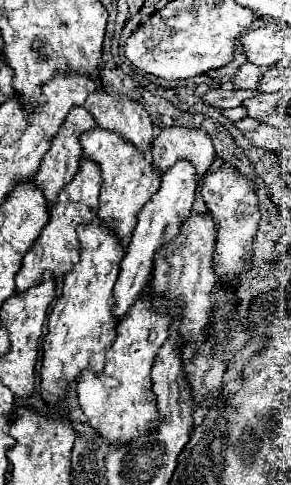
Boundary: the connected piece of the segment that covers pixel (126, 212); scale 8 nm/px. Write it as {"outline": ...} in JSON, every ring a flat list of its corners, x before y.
{"outline":[[104,129,88,131,80,137,80,145,84,159,94,161,100,167,100,175,102,175,98,219,102,219,102,223,118,235,122,247,126,249,136,225,136,215,158,191,160,175,154,171,146,155,142,155,134,145,126,143,122,137,114,135,112,131,104,131]]}

